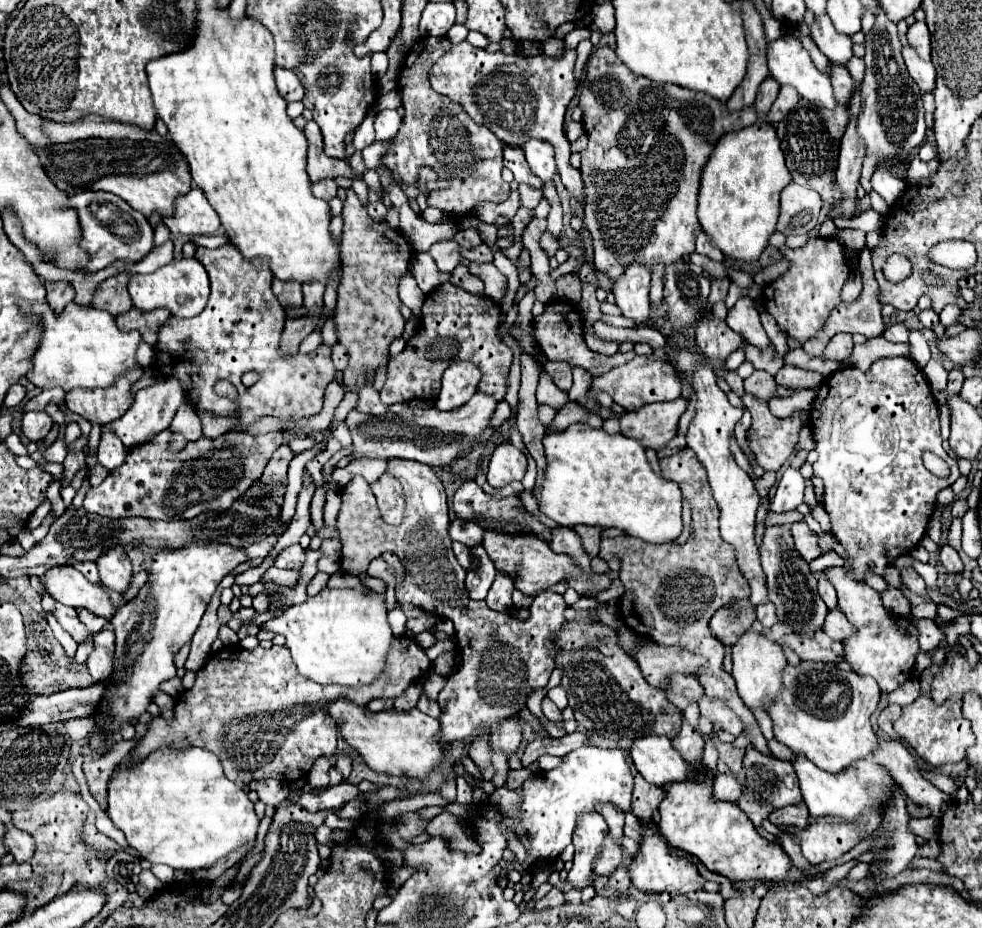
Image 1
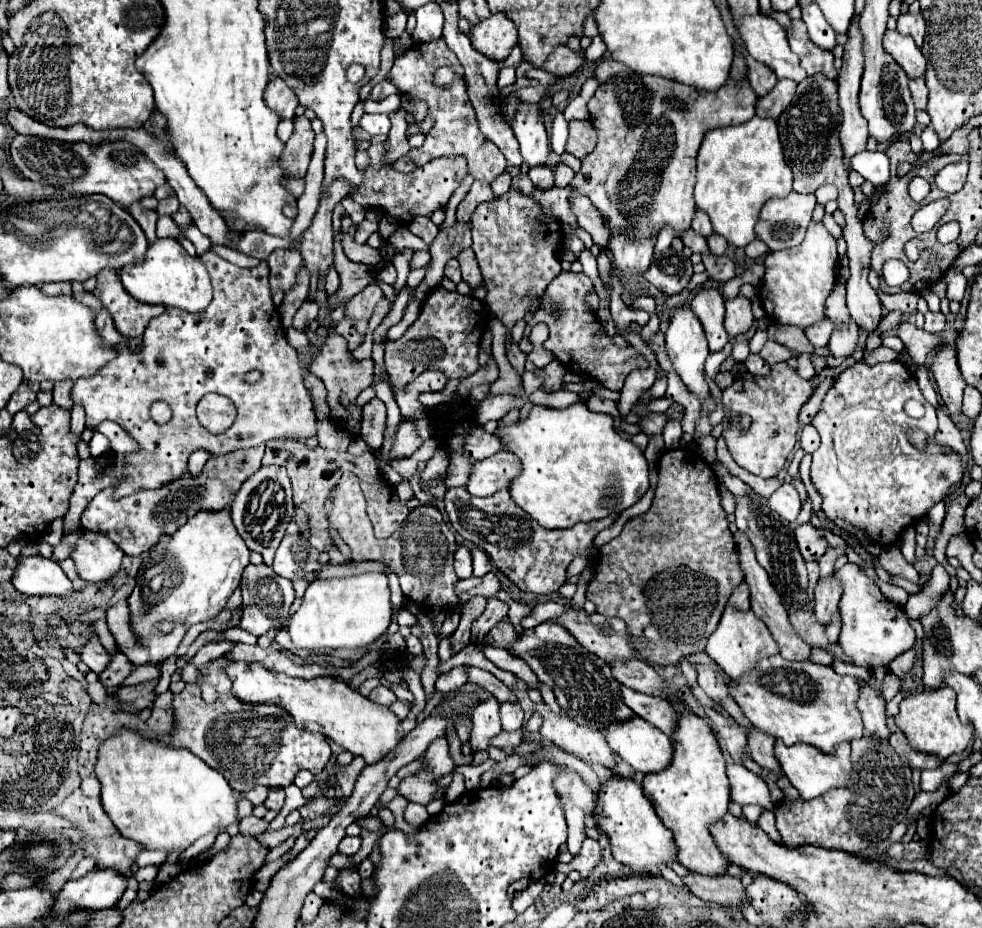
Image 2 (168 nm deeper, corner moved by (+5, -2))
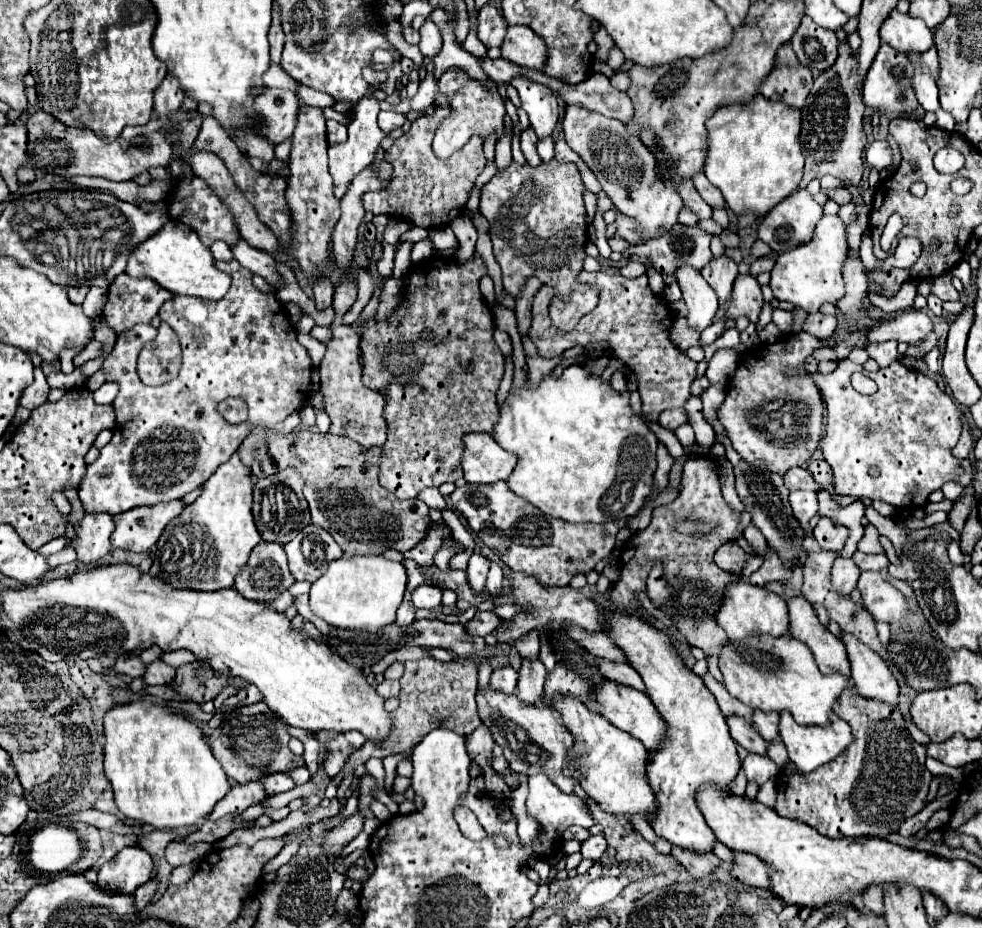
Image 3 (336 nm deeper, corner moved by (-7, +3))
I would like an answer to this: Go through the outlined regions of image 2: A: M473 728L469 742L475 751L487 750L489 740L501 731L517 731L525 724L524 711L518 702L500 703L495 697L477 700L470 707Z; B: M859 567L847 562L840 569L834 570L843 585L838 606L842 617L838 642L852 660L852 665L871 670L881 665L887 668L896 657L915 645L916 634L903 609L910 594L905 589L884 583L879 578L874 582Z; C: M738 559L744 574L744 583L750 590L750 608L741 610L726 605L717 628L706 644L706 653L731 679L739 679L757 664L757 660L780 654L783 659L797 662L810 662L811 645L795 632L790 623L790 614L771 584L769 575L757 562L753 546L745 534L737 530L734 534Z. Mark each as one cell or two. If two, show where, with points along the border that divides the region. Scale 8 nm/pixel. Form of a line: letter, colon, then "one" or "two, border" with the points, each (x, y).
A: two, border (500, 703), (499, 717), (502, 730)
B: two, border (875, 582), (879, 590), (887, 598), (902, 608)
C: two, border (749, 608), (767, 627), (777, 645), (778, 653)

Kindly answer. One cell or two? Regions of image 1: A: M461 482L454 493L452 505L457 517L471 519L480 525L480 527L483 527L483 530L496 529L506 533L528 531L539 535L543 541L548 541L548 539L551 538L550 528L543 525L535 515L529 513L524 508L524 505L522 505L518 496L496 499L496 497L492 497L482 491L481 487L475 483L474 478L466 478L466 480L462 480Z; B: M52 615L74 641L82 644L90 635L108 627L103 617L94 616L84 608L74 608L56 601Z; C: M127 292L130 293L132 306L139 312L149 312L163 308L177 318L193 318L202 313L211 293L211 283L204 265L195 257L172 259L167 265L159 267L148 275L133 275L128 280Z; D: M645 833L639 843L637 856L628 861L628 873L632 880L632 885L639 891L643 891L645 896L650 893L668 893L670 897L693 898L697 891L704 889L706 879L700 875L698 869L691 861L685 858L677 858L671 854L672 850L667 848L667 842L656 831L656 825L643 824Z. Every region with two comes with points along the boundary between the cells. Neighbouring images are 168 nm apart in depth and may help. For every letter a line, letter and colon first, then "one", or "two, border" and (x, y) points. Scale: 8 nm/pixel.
A: one
B: two, border (77, 608), (76, 613), (79, 621), (91, 634)
C: one
D: one

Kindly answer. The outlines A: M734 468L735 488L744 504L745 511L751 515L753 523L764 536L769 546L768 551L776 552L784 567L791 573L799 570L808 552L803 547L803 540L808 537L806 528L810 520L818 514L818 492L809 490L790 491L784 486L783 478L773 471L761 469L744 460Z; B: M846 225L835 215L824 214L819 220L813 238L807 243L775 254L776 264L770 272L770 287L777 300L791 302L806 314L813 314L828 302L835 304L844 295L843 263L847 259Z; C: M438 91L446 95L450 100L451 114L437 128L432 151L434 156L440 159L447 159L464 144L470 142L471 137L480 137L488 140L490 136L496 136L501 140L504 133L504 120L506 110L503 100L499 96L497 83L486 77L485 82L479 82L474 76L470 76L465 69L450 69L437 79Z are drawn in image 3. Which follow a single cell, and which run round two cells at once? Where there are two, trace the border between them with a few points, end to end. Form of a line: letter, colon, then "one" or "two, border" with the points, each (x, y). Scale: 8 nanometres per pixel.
A: two, border (790, 491), (787, 498), (792, 514), (804, 529)
B: one
C: two, border (458, 71), (465, 79), (450, 99)

